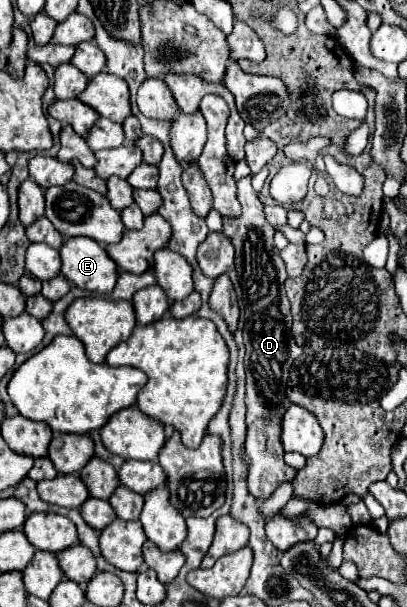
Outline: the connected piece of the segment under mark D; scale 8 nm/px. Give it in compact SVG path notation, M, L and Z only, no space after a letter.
M250 177L238 181L238 201L242 213L238 217L224 217L224 235L236 249L236 273L244 291L244 345L246 345L246 453L250 461L248 489L256 499L268 499L280 483L292 481L296 471L284 463L284 449L280 443L282 415L286 401L286 381L290 365L302 355L302 349L292 337L290 303L284 291L286 267L274 247L274 227L264 217L264 205L254 191Z

